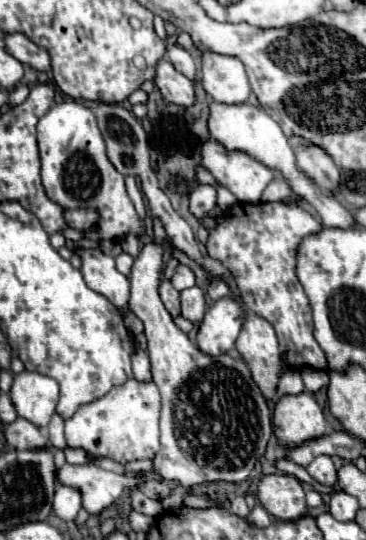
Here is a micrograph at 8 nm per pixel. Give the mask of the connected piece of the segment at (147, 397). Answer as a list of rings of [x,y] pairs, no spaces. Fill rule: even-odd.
[[[130,381],[114,387],[104,397],[82,405],[66,421],[66,443],[84,449],[90,457],[110,457],[118,463],[152,459],[160,449],[160,393],[152,381]]]

